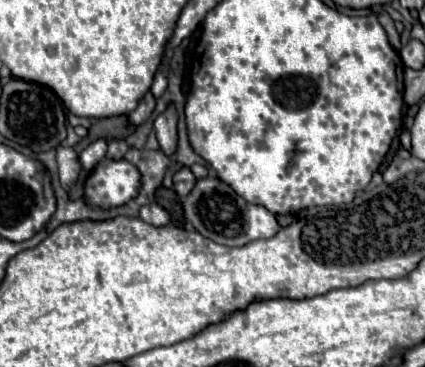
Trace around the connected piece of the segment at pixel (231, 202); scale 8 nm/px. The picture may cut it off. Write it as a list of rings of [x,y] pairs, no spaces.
[[[216,176],[198,180],[190,196],[184,200],[182,208],[186,220],[190,220],[202,236],[222,246],[244,246],[252,240],[270,238],[276,236],[280,228],[276,218],[264,206],[254,206],[244,202],[244,198],[240,198],[228,184],[222,184]]]

